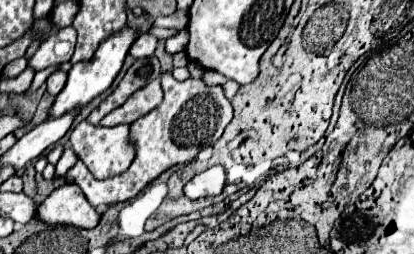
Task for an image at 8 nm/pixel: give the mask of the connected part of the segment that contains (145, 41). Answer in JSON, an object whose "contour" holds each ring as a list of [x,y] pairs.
{"contour":[[[139,34],[137,40],[133,42],[129,54],[133,58],[147,58],[155,52],[155,46],[157,46],[157,38],[153,34]]]}

